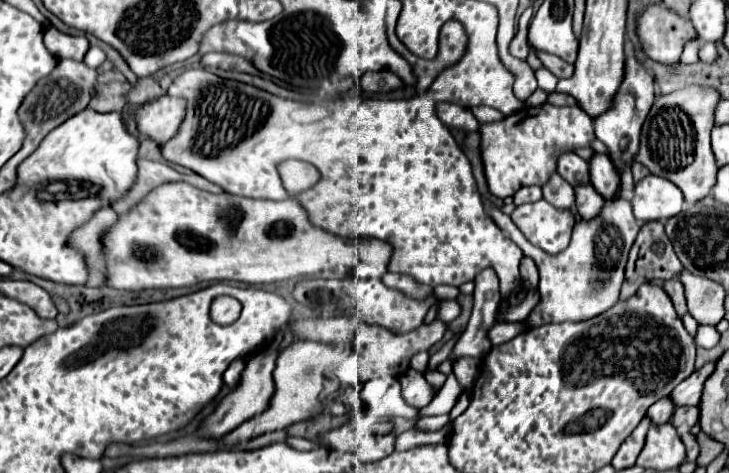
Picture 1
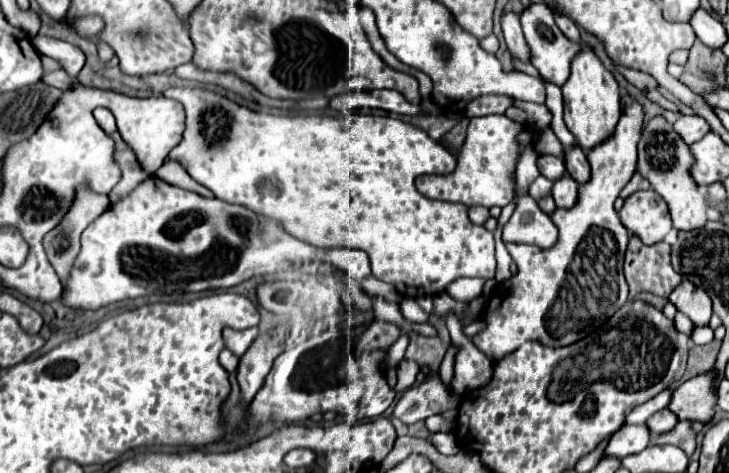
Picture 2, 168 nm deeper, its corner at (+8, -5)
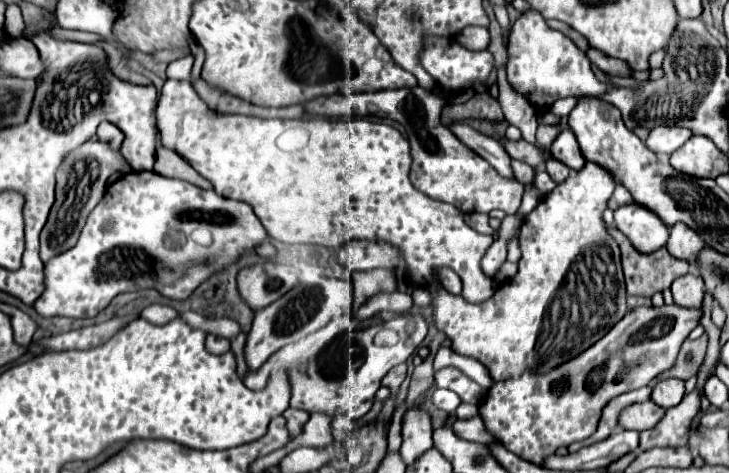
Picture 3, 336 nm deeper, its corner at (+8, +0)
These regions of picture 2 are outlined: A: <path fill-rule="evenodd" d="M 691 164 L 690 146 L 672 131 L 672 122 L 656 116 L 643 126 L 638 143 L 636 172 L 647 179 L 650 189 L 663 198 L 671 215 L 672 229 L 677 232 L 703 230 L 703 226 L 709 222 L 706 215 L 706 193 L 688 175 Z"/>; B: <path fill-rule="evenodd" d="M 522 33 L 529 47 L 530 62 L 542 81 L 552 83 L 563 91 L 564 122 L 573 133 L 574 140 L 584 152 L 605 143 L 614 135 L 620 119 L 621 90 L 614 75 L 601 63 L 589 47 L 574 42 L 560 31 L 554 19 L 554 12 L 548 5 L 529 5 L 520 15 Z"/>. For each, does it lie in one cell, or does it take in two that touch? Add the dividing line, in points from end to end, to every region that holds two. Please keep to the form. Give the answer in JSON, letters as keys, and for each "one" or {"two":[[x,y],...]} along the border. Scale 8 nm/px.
{"A":"one","B":{"two":[[582,46],[570,64],[570,73],[567,80],[560,87]]}}

